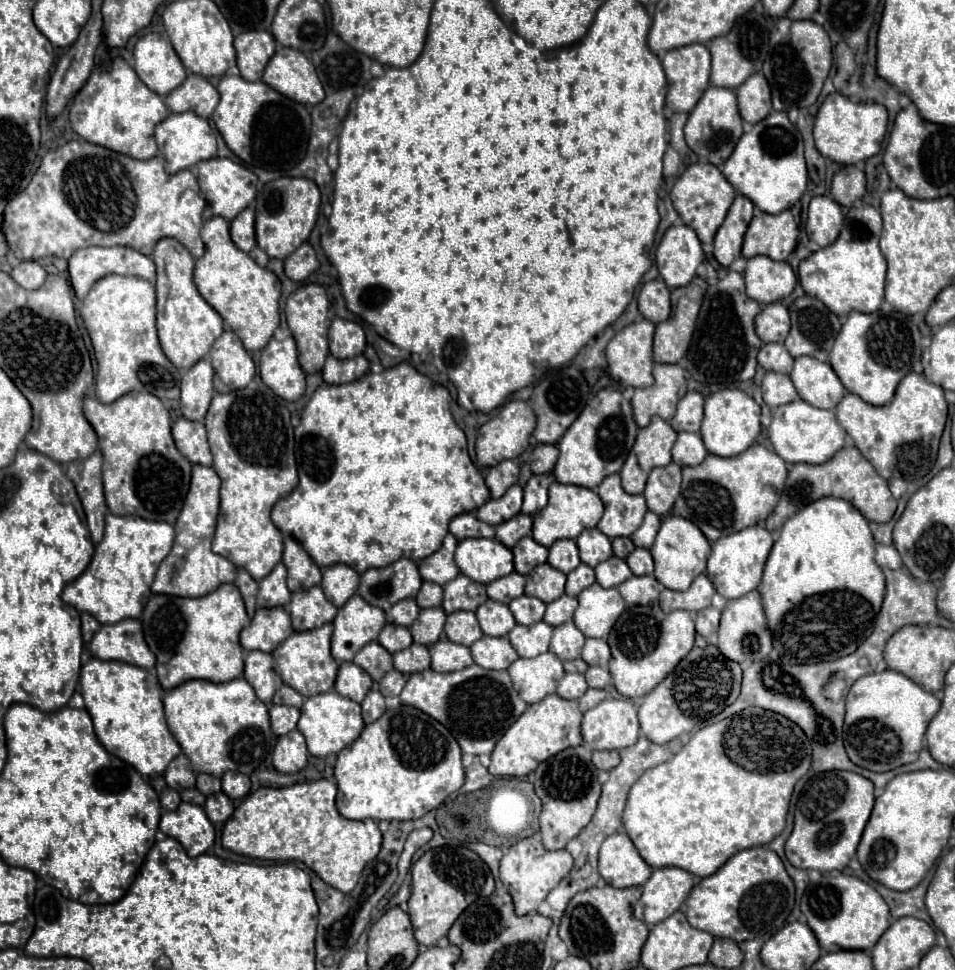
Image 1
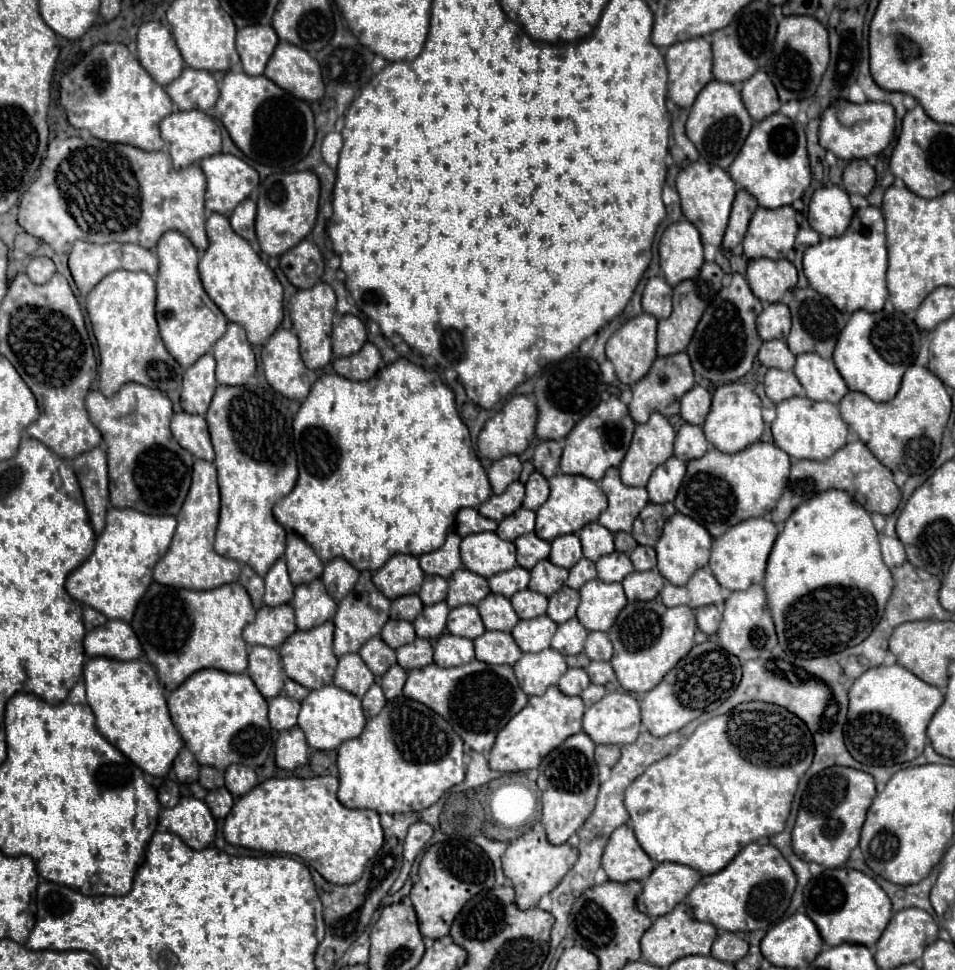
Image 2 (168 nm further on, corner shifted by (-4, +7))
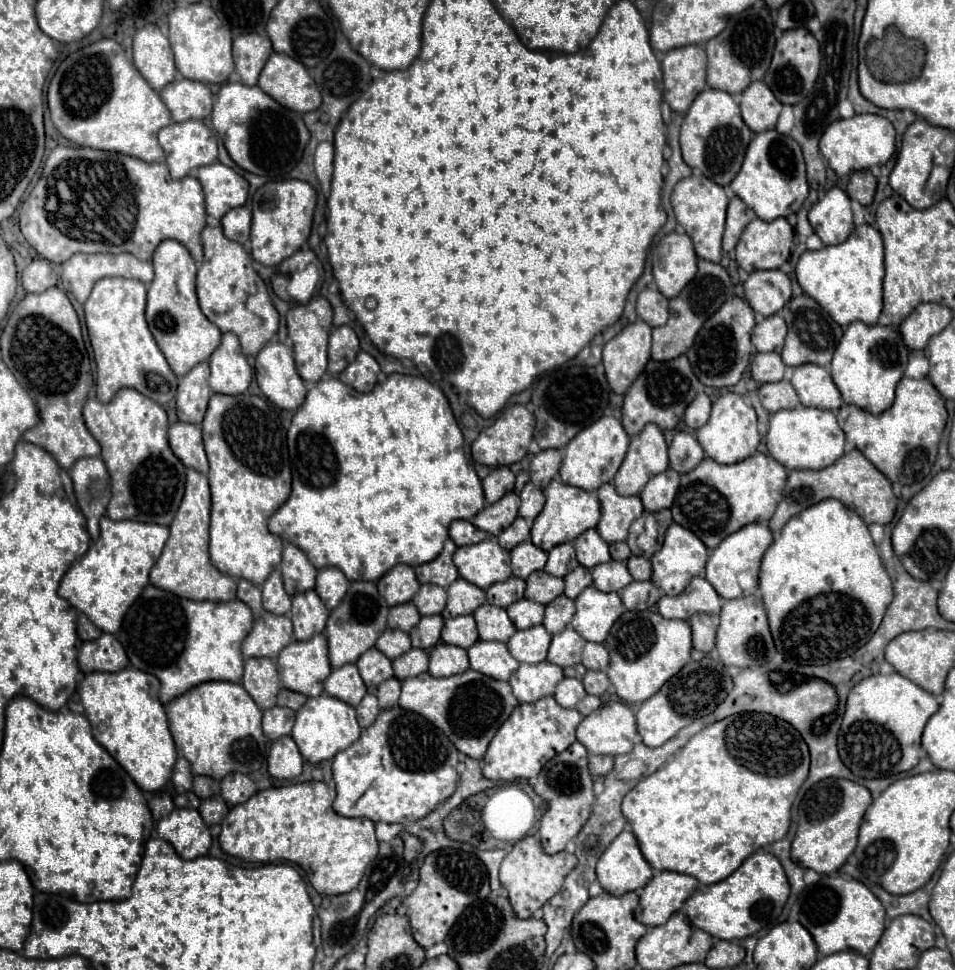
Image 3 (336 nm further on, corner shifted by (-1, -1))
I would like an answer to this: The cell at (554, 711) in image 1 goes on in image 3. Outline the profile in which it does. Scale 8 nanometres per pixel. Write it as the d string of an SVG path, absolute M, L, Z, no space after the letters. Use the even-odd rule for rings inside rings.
M543 697L535 703L521 703L507 723L499 727L489 749L483 757L483 775L487 779L515 781L515 779L533 779L539 775L543 765L553 759L557 753L565 751L575 743L575 729L581 723L583 715L577 709L565 709L557 705L553 697Z

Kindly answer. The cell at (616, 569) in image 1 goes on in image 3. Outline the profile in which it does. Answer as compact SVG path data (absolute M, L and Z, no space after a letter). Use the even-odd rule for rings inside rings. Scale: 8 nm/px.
M607 561L593 569L593 585L599 591L621 591L633 581L627 565L621 561Z

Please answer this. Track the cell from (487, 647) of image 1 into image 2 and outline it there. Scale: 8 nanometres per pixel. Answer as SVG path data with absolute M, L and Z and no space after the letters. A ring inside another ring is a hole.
M502 631L482 633L478 639L474 639L474 649L476 659L490 665L514 665L522 657L522 651L512 635Z

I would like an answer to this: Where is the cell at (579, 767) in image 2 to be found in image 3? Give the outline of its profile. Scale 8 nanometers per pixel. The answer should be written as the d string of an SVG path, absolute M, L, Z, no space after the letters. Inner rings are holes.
M575 741L569 749L555 755L541 769L533 789L547 803L547 811L539 821L539 837L541 837L543 849L545 853L559 853L581 831L581 827L591 815L591 805L595 801L593 777L587 769L587 749Z

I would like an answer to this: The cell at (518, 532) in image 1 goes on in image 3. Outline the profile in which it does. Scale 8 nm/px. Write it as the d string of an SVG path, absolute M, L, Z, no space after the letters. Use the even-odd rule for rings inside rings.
M517 517L507 529L501 531L501 535L497 537L497 543L499 543L503 549L511 551L515 545L519 545L519 543L523 543L523 541L529 541L529 531L531 531L529 521L523 519L523 517Z

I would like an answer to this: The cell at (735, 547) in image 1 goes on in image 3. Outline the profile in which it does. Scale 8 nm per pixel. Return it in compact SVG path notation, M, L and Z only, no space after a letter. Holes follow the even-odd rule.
M751 523L747 527L741 527L739 531L735 531L727 539L723 539L723 543L719 543L719 547L715 547L711 551L709 561L707 561L707 581L713 585L713 589L723 599L737 599L737 597L757 593L759 565L761 565L761 559L763 559L767 547L771 545L771 541L773 541L771 531L761 523Z

